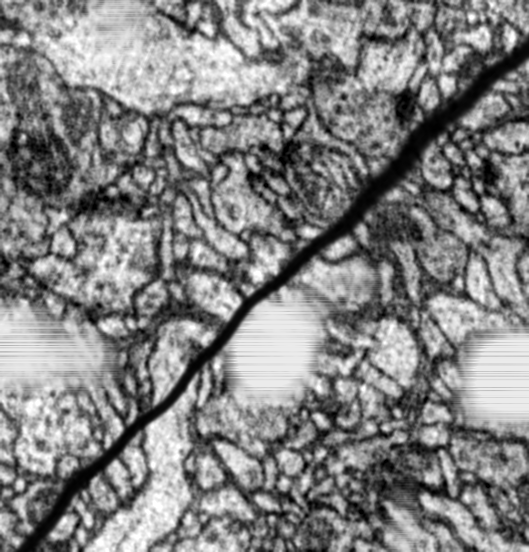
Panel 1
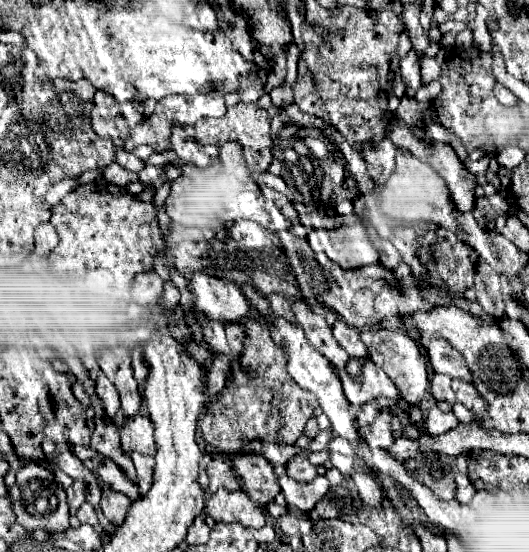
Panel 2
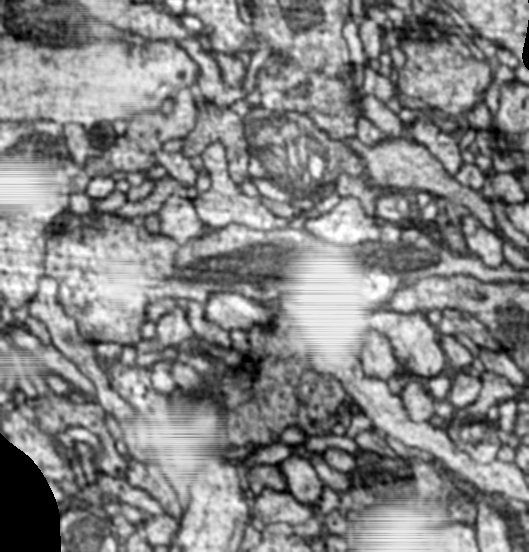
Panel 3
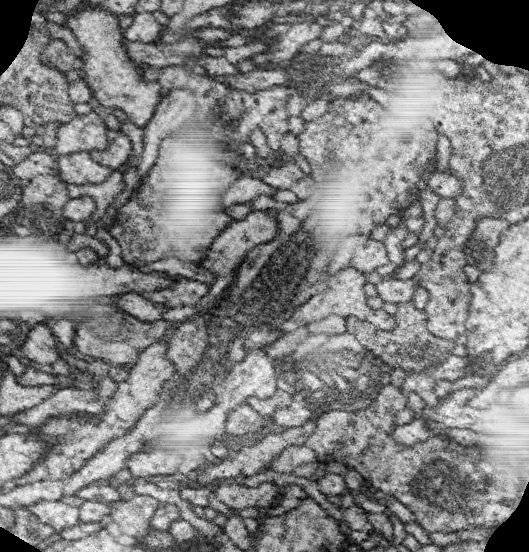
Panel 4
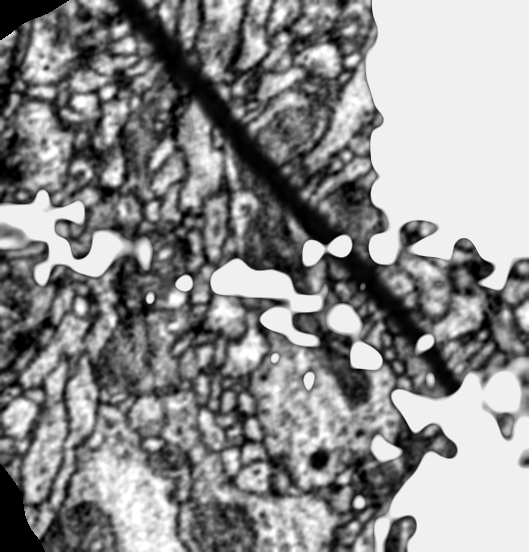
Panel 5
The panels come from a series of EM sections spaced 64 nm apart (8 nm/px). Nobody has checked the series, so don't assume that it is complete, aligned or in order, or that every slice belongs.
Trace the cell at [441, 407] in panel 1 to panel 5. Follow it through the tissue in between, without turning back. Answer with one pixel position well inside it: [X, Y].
[324, 59]

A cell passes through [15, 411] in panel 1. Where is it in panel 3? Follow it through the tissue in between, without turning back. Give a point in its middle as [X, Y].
[32, 431]

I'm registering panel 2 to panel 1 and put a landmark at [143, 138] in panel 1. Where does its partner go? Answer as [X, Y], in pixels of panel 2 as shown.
[134, 129]

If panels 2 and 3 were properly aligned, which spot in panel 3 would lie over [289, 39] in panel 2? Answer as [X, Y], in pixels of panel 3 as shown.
[244, 39]

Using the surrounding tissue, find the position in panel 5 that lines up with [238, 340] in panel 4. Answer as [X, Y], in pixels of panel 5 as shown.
[249, 202]

